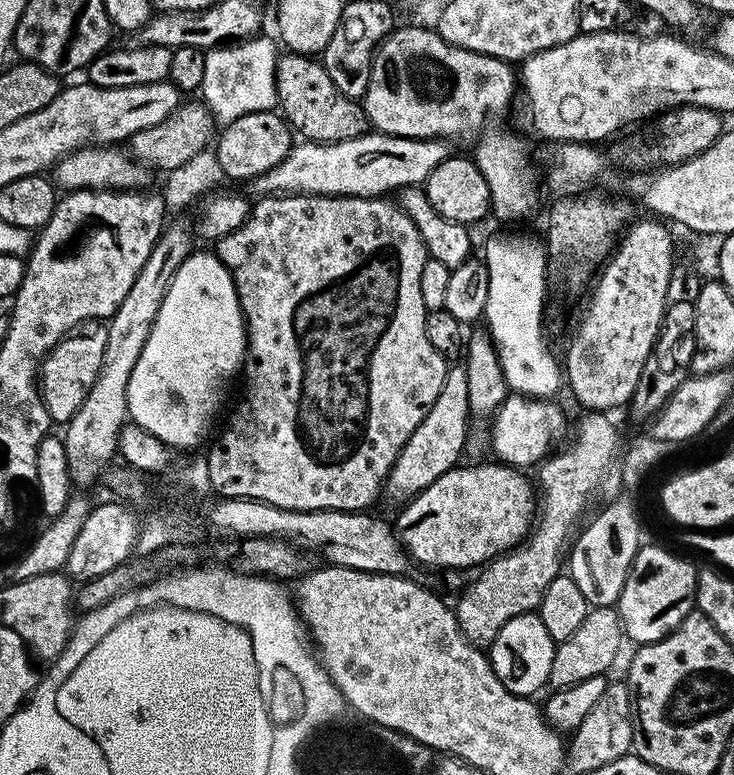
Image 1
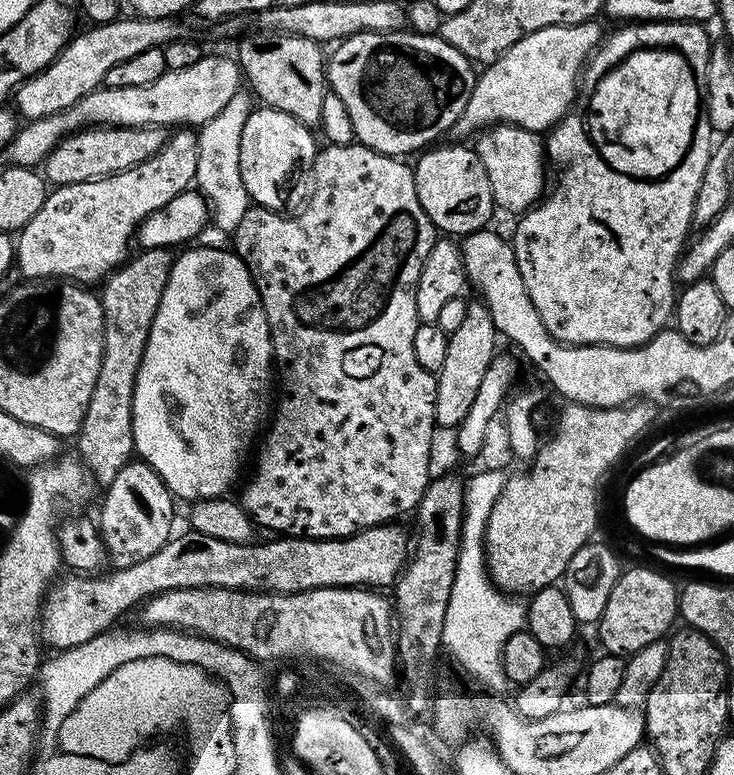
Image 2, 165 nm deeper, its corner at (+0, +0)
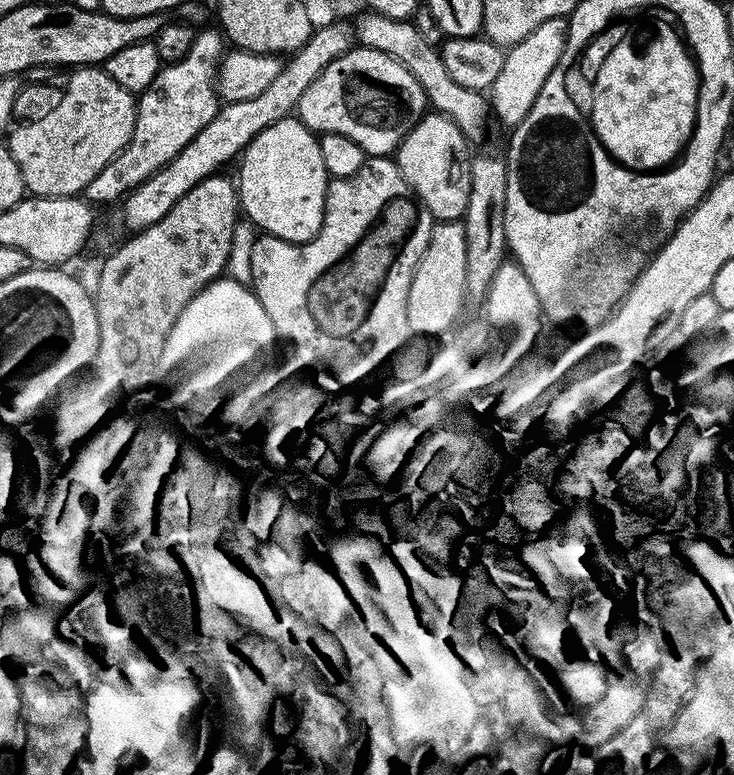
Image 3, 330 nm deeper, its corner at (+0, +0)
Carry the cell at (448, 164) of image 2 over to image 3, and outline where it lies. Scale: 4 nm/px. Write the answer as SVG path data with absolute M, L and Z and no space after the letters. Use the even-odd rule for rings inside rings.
M425 114L415 126L406 134L400 147L394 153L396 165L402 170L402 178L414 190L414 194L430 210L433 221L445 220L463 221L466 206L470 206L470 178L472 177L473 153L468 152L470 141L461 134L458 126L450 122L450 118L439 114Z

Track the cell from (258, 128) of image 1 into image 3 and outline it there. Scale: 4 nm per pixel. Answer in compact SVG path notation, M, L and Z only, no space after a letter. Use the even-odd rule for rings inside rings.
M298 118L279 120L253 138L239 157L239 164L240 208L261 233L295 244L304 244L318 234L330 177L326 166L322 166L317 133L311 132Z

